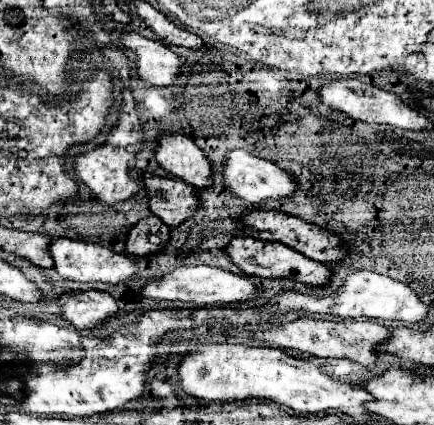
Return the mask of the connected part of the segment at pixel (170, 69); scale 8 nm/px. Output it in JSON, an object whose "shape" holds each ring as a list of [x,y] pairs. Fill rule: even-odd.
{"shape":[[[135,31],[119,33],[121,49],[135,55],[137,75],[149,85],[173,85],[179,73],[179,57],[161,41],[151,41]]]}

